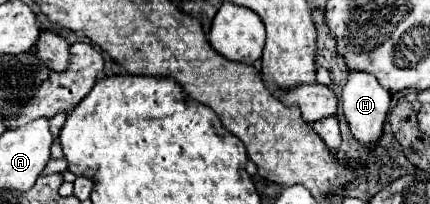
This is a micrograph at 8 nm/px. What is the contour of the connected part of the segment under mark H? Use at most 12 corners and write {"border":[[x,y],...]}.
{"border":[[349,72],[343,112],[361,146],[383,134],[391,94]]}

